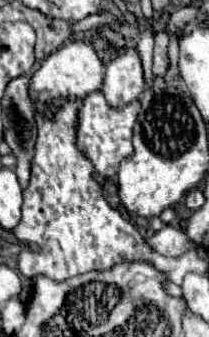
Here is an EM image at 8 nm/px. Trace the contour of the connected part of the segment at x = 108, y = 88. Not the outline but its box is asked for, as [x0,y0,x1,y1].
[102,48,144,108]

